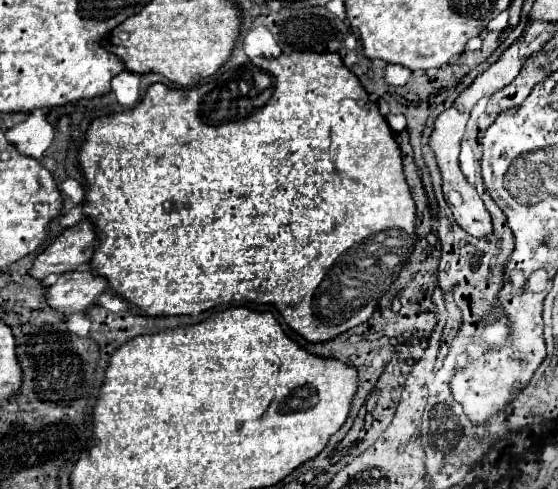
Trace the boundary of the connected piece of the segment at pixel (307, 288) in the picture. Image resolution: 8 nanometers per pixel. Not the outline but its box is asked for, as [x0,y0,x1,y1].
[78,51,416,341]

